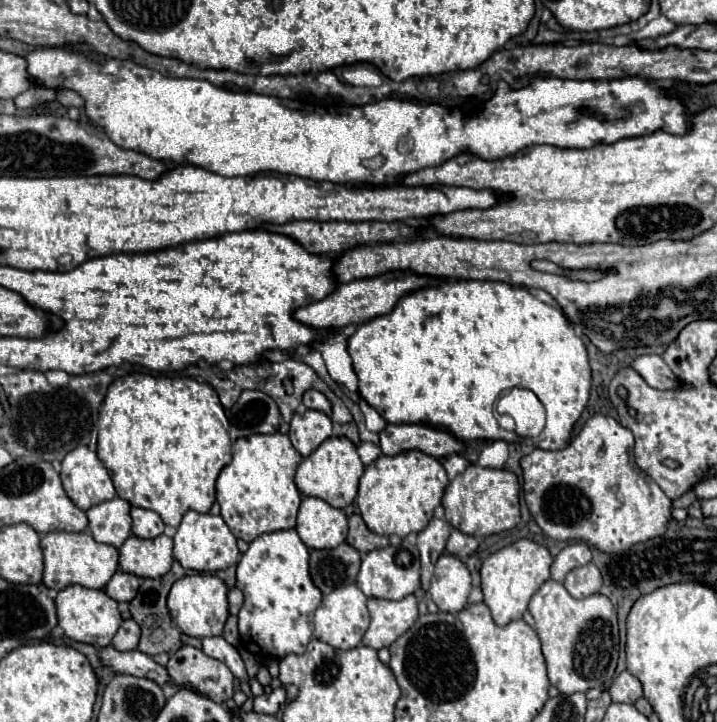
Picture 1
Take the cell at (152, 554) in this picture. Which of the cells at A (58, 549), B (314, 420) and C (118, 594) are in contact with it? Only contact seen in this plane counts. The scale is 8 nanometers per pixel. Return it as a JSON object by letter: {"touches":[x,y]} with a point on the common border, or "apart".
{"A":{"touches":[118,558]},"B":"apart","C":{"touches":[129,572]}}

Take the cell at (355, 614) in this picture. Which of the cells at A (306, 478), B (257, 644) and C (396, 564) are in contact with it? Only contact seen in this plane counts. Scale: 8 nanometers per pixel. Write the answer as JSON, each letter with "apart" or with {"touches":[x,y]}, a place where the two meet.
{"A":"apart","B":{"touches":[313,616]},"C":{"touches":[361,590]}}

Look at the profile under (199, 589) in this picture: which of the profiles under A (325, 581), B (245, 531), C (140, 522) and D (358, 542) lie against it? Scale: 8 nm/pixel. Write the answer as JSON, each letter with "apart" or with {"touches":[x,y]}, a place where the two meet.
{"A":"apart","B":"apart","C":"apart","D":"apart"}

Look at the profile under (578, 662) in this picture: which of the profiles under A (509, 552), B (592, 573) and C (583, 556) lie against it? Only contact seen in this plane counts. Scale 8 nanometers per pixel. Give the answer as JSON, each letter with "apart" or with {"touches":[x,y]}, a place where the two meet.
{"A":{"touches":[534,593]},"B":{"touches":[575,596]},"C":{"touches":[556,581]}}

